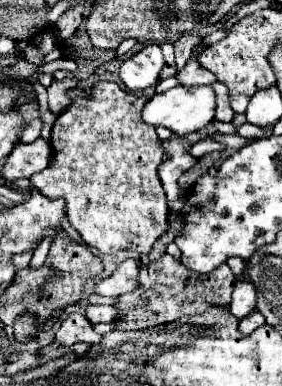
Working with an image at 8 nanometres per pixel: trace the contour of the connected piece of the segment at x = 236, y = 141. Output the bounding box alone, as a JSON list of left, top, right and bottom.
[206,133,254,150]

